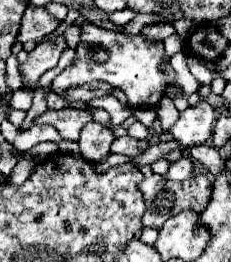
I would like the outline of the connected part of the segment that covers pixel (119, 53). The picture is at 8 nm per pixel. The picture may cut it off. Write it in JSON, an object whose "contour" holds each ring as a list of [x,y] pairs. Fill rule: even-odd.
{"contour":[[[82,17],[74,19],[74,25],[80,29],[80,41],[76,47],[76,57],[70,67],[66,67],[64,73],[60,73],[51,82],[51,91],[64,98],[66,85],[76,85],[76,83],[88,83],[88,81],[106,81],[112,87],[118,87],[124,91],[128,97],[128,103],[132,107],[156,107],[160,97],[166,91],[166,75],[162,73],[162,55],[164,47],[160,41],[150,43],[142,35],[136,37],[126,37],[120,31],[114,29],[102,29],[96,27]],[[92,43],[102,43],[110,51],[110,59],[106,63],[92,63],[88,57],[84,59],[84,49],[88,49]]]}

